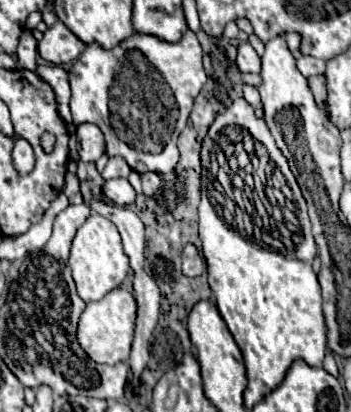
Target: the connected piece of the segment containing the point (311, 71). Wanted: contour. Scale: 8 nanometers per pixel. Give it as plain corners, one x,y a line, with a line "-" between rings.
301,57
301,73
303,73
305,77
323,75
323,73
325,73
325,61
313,59
313,57

